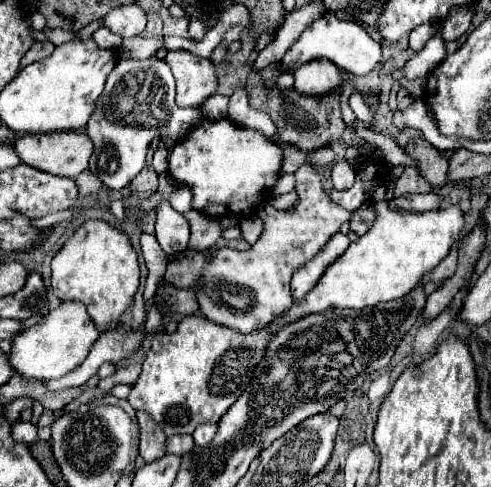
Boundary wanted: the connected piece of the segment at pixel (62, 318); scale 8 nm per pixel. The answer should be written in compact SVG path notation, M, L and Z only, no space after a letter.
M61 301L61 305L49 311L39 323L25 329L13 339L13 349L9 355L11 367L29 379L57 379L75 369L85 361L93 343L99 339L101 331L91 321L87 307L79 301Z

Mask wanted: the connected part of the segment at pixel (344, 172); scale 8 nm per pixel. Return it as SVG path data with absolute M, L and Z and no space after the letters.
M346 159L333 165L333 186L335 189L350 189L355 182L355 170Z

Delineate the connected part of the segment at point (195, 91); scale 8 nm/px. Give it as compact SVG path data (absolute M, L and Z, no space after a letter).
M169 51L165 57L177 81L177 107L201 109L217 93L215 65L187 51Z

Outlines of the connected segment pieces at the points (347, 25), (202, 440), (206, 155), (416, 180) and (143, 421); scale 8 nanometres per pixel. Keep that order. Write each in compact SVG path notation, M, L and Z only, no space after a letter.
M325 13L321 19L311 23L299 37L299 41L287 51L283 57L283 67L287 71L295 71L299 65L313 61L313 59L329 59L339 69L353 73L353 75L365 75L369 73L379 61L381 61L381 45L369 37L369 33L353 21L341 21L335 17L335 13Z
M203 423L201 427L197 427L197 429L193 431L195 445L197 445L197 447L205 447L205 445L213 439L215 433L217 433L217 423Z
M205 119L183 141L175 145L169 159L169 175L175 183L191 187L195 211L201 211L209 217L221 217L227 213L253 215L261 205L261 199L265 197L265 193L275 185L281 169L281 159L283 159L281 147L277 147L269 137L257 131L241 129L229 119L217 119L217 121Z
M405 167L405 171L401 173L401 177L395 183L395 197L403 197L403 195L413 195L413 193L429 193L435 187L429 187L429 183L425 183L425 179L421 179L419 171L413 167Z
M137 413L137 421L141 427L141 441L139 441L139 455L145 463L153 463L155 459L163 457L165 449L165 435L153 427L153 419L145 413Z

